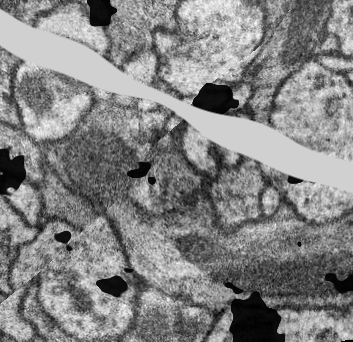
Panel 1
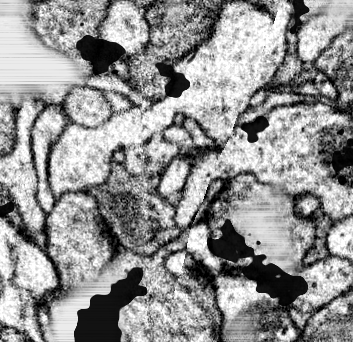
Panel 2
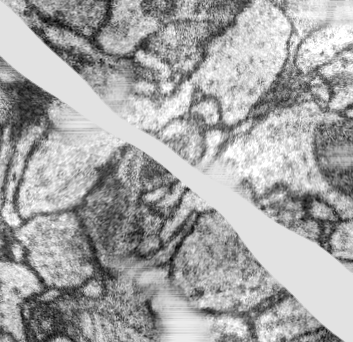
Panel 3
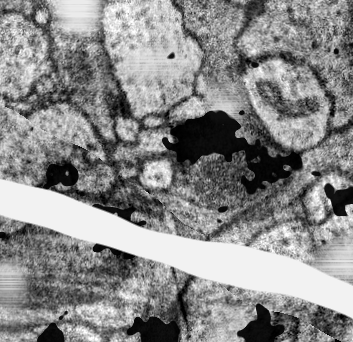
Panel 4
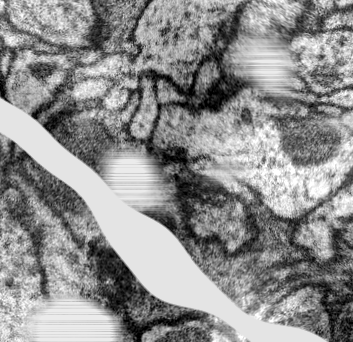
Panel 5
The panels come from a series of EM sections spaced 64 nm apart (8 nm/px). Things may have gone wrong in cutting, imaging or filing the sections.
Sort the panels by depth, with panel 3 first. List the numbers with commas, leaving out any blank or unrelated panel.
3, 2, 5, 4, 1

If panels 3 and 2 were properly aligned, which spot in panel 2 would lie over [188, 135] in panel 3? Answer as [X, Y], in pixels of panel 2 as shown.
[175, 145]

